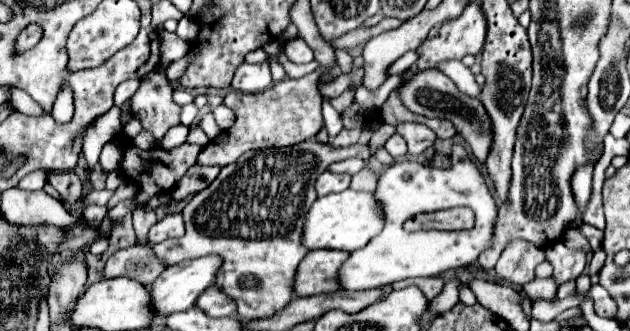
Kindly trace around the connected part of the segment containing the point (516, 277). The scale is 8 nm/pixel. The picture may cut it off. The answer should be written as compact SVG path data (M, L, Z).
M510 240L496 264L496 274L510 284L524 286L534 278L534 268L544 260L544 248L528 240Z

